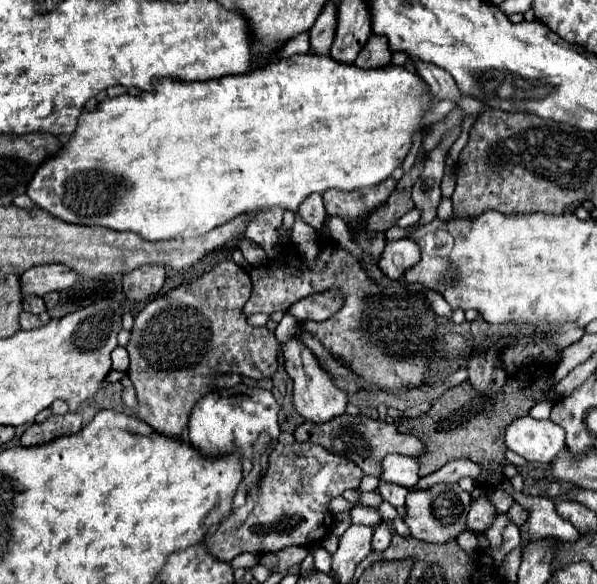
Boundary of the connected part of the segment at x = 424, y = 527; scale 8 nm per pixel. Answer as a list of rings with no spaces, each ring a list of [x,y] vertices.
[[[436,483],[430,489],[412,489],[406,497],[406,525],[410,527],[412,537],[428,543],[446,543],[460,535],[466,529],[466,515],[470,511],[472,497],[458,483]]]

